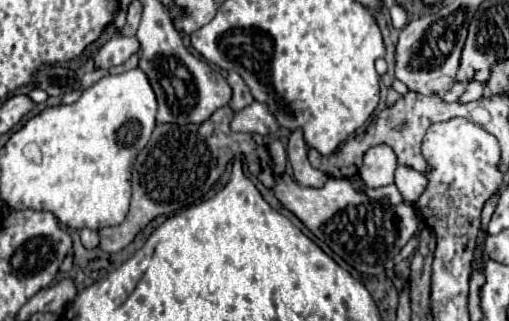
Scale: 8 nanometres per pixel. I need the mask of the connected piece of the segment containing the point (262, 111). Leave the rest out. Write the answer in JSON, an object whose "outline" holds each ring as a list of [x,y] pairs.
{"outline":[[[254,101],[248,107],[240,109],[234,113],[232,119],[232,131],[242,131],[242,133],[260,133],[260,135],[272,135],[280,129],[276,117],[270,113],[266,103]]]}

